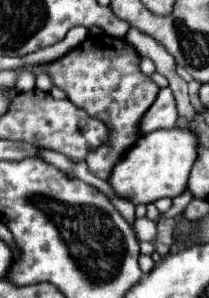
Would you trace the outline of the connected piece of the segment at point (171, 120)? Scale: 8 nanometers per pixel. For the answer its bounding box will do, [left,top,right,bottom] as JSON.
[141,87,177,135]

